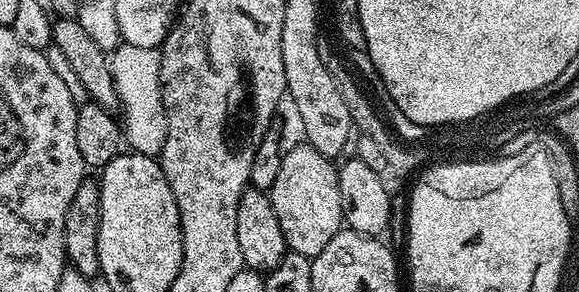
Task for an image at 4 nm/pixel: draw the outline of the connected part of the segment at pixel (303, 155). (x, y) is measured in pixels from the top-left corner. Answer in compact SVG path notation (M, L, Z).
M307 142L298 143L298 147L290 151L288 148L282 154L275 185L271 185L267 194L271 209L275 209L275 217L279 217L279 229L283 229L286 248L312 257L323 253L327 241L343 230L339 181L334 160Z

